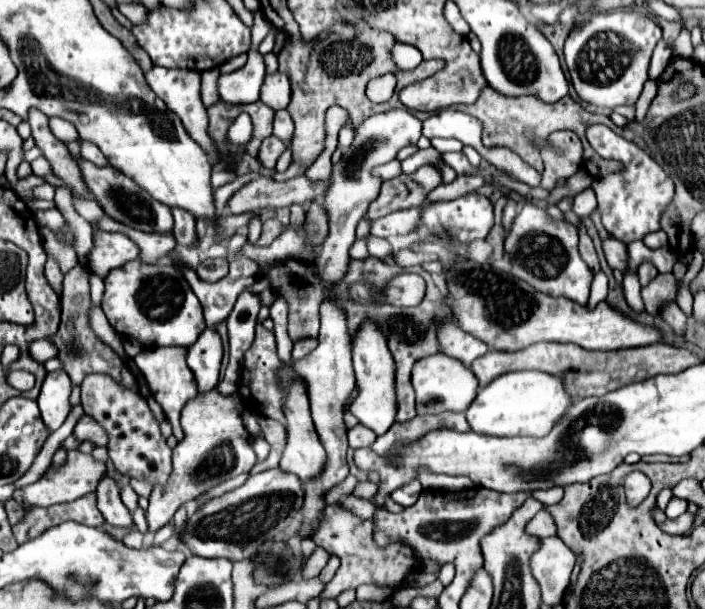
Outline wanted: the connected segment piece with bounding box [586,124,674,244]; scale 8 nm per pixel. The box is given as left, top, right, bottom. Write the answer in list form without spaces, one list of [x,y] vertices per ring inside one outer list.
[[[590,126],[590,130],[586,130],[586,136],[602,158],[622,164],[620,172],[592,180],[604,228],[624,244],[642,240],[646,234],[660,230],[660,218],[674,196],[674,182],[670,180],[670,176],[656,164],[656,160],[646,150],[614,134],[608,126]]]

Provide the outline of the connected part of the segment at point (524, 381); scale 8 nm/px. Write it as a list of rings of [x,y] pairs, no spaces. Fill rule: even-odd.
[[[538,370],[506,372],[478,390],[466,410],[466,420],[474,432],[486,436],[542,436],[550,432],[554,422],[566,412],[566,406],[574,400],[576,398],[566,394],[564,382],[558,376]]]

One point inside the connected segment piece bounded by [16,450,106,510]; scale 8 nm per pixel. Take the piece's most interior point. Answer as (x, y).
(80, 474)

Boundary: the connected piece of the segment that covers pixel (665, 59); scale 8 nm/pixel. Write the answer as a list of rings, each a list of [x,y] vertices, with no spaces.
[[[660,40],[654,50],[652,62],[650,62],[650,78],[652,80],[656,80],[658,74],[662,74],[662,70],[668,66],[670,58],[672,58],[672,46],[666,40]]]

